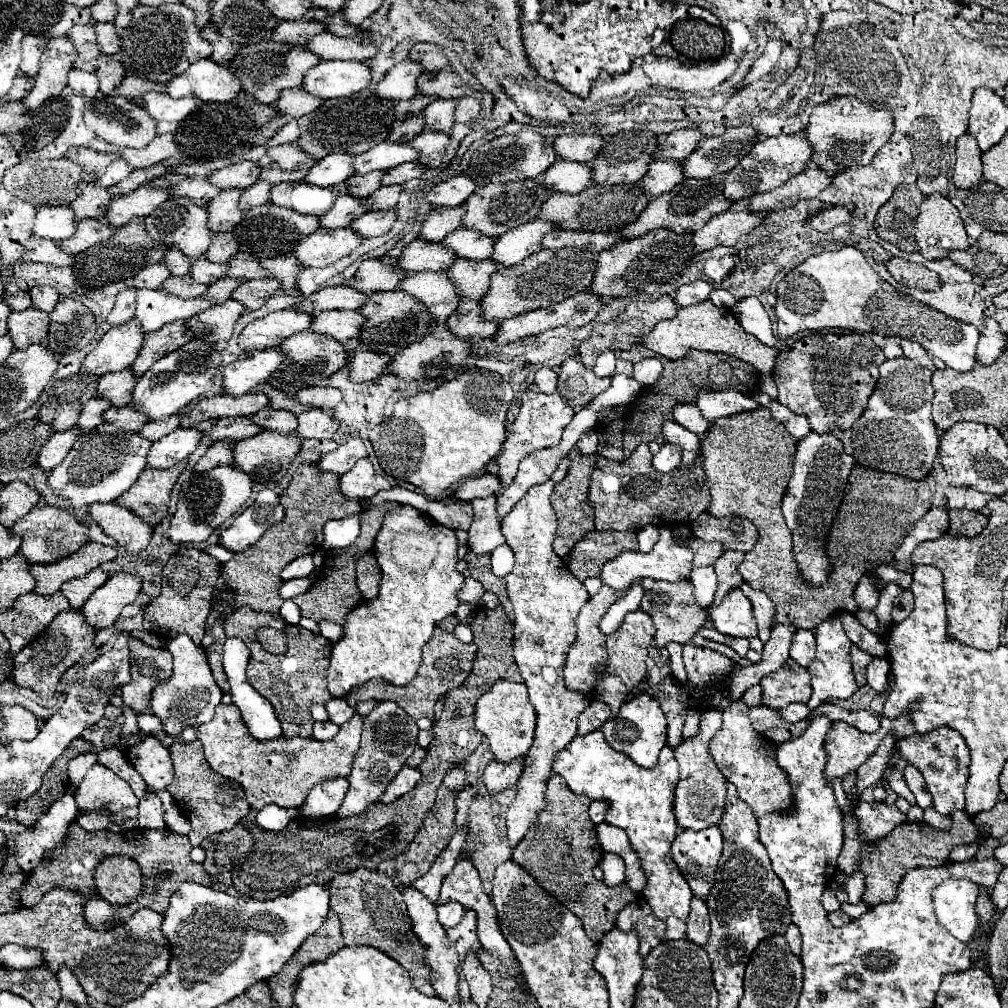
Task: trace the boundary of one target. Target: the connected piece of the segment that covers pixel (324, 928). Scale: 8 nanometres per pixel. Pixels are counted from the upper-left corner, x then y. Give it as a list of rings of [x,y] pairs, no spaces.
[[[334,910],[328,912],[328,918],[324,924],[316,930],[316,934],[308,936],[298,952],[294,954],[294,960],[300,966],[312,964],[312,962],[324,962],[332,952],[340,950],[344,946],[342,934],[340,934],[340,918]]]

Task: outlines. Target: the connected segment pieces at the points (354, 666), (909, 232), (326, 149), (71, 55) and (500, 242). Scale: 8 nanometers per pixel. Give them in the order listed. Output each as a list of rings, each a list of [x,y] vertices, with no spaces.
[[[400,506],[396,510],[386,512],[374,542],[374,556],[382,568],[380,594],[374,600],[364,600],[348,614],[344,624],[344,636],[332,648],[326,680],[328,692],[333,697],[341,698],[358,684],[366,684],[372,678],[390,678],[388,682],[402,682],[403,686],[416,676],[422,646],[432,638],[436,622],[454,614],[456,606],[460,604],[456,600],[456,592],[464,586],[464,576],[456,570],[456,550],[458,540],[454,530],[434,522],[432,518],[428,518],[428,514],[412,506]]]
[[[900,184],[892,198],[878,210],[874,228],[878,236],[886,242],[902,238],[902,250],[916,250],[914,244],[914,220],[918,216],[918,206],[922,202],[922,192],[916,186]]]
[[[372,88],[352,94],[348,98],[326,100],[322,108],[318,108],[318,112],[302,116],[298,120],[298,126],[300,126],[298,144],[302,150],[306,150],[312,158],[318,158],[318,160],[332,152],[362,154],[388,138],[394,122],[394,114],[392,114],[394,104],[396,102],[392,100],[380,98]]]
[[[56,36],[49,40],[44,46],[44,52],[40,54],[40,72],[36,76],[29,76],[34,79],[34,88],[28,92],[28,96],[24,98],[24,104],[28,110],[38,108],[44,100],[58,96],[66,84],[68,84],[68,72],[72,70],[72,64],[76,60],[76,50],[68,36]]]
[[[534,218],[532,222],[526,222],[516,230],[508,230],[508,234],[496,238],[492,260],[498,262],[500,266],[512,266],[522,262],[524,258],[542,248],[542,238],[550,230],[554,230],[552,222],[540,218]]]

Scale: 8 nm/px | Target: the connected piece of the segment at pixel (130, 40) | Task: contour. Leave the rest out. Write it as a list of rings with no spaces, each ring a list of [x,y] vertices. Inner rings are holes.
[[[176,4],[160,6],[138,6],[132,12],[132,22],[120,32],[122,52],[120,60],[128,74],[138,74],[154,82],[170,82],[174,76],[188,70],[196,60],[208,58],[212,54],[212,44],[200,36],[200,28],[194,24],[194,10]]]

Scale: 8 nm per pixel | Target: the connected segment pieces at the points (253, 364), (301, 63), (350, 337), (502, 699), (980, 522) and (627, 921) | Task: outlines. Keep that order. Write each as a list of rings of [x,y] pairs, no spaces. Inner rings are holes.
[[[278,348],[246,354],[244,360],[236,360],[224,368],[224,394],[242,396],[266,382],[268,376],[286,360]]]
[[[272,40],[272,42],[250,42],[248,46],[244,46],[244,50],[240,50],[240,54],[236,54],[234,62],[230,62],[228,68],[232,68],[236,78],[242,82],[244,92],[252,94],[262,104],[272,104],[276,102],[276,98],[280,98],[282,90],[298,88],[304,80],[304,74],[318,62],[320,58],[316,58],[310,50],[306,50],[306,46],[278,44]],[[260,70],[264,70],[262,76]]]
[[[330,310],[320,312],[312,320],[312,330],[332,336],[342,344],[356,344],[360,338],[360,330],[364,326],[366,318],[358,310]]]
[[[498,680],[492,690],[480,696],[476,704],[474,722],[476,722],[476,730],[480,730],[488,738],[490,750],[494,752],[496,760],[512,762],[524,756],[532,746],[534,728],[536,728],[536,714],[534,714],[534,706],[528,700],[526,686],[508,680]]]
[[[950,510],[950,528],[952,536],[978,536],[988,524],[988,516],[976,510]]]
[[[640,896],[620,910],[616,926],[620,930],[636,930],[638,932],[642,956],[646,956],[654,946],[658,946],[664,940],[664,930],[666,930],[664,922],[652,914],[652,908]]]

